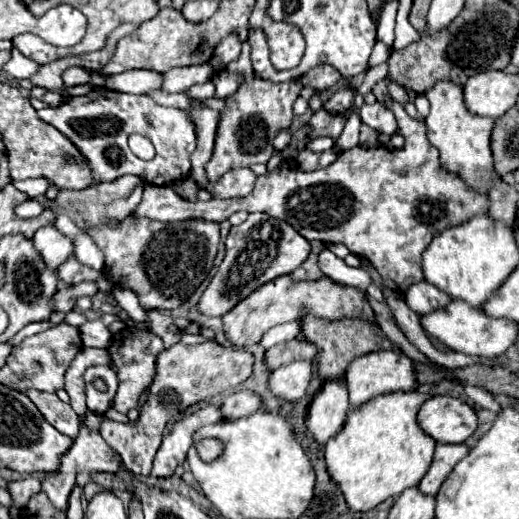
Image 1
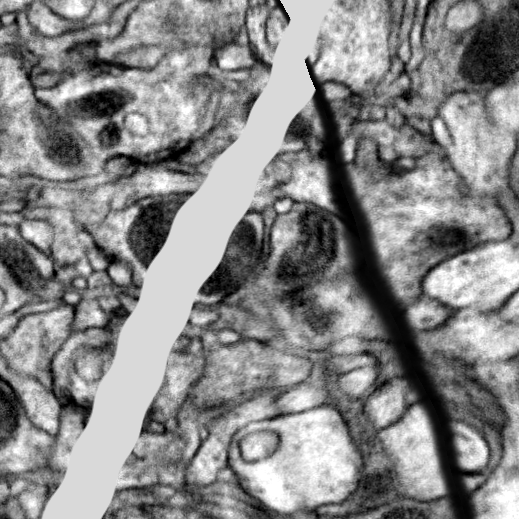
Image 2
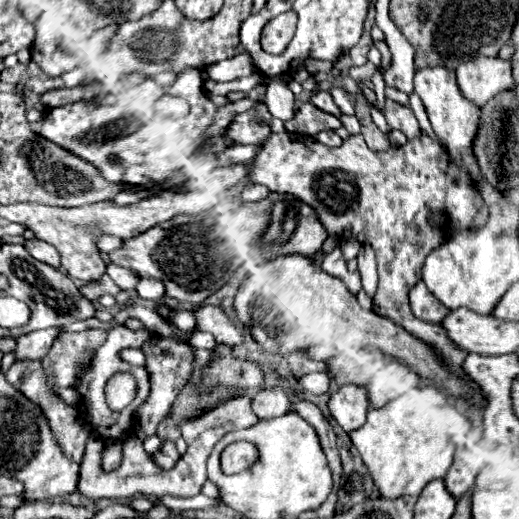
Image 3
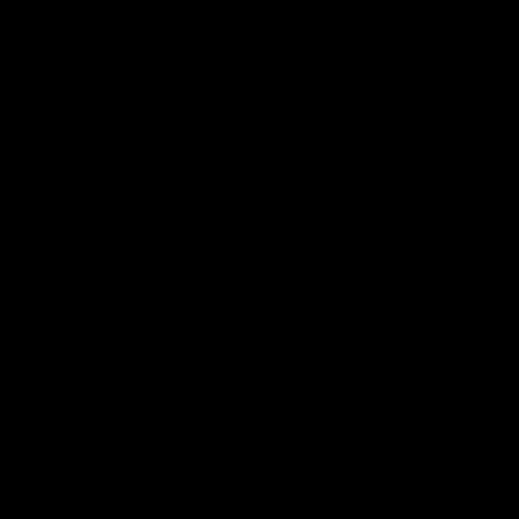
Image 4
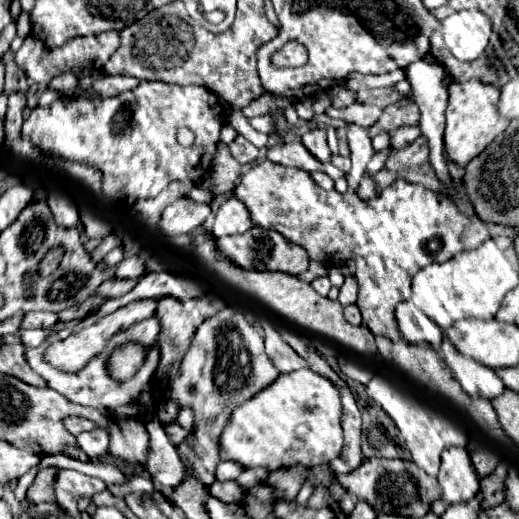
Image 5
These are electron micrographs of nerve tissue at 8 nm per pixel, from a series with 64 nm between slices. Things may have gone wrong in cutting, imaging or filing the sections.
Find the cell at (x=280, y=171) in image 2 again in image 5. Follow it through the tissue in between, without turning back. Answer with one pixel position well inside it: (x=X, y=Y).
(x=180, y=216)

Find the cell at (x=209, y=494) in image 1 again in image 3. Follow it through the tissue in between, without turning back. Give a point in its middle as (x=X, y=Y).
(x=293, y=477)

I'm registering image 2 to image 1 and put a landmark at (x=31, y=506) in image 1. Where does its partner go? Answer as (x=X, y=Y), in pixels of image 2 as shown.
(x=0, y=510)

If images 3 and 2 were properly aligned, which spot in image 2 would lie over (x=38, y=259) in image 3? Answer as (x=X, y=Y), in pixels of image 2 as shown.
(x=26, y=239)

